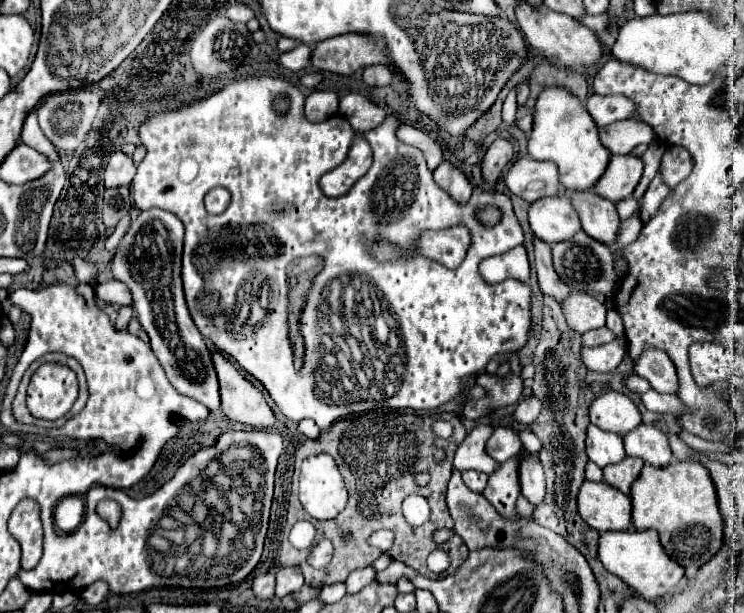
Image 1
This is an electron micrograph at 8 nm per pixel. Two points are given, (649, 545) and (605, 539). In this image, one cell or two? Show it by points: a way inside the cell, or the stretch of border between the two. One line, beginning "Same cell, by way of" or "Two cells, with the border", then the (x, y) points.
Same cell, by way of (627, 542)

